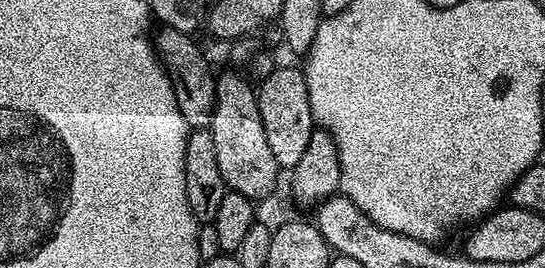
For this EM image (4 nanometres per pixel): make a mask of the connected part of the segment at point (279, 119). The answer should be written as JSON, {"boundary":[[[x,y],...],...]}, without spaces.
{"boundary":[[[278,65],[271,76],[260,79],[256,91],[259,116],[263,116],[263,132],[267,132],[267,145],[271,147],[278,167],[292,168],[299,164],[303,152],[307,152],[307,144],[315,129],[305,71],[298,67],[296,70],[293,66]]]}

